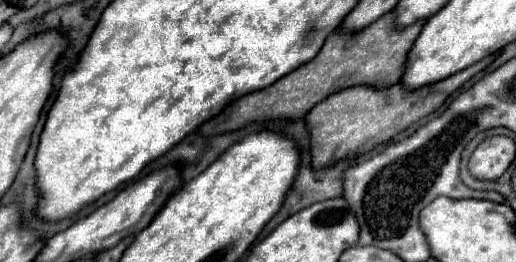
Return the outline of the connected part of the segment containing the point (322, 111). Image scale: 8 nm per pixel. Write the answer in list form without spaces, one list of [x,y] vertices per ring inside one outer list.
[[[500,51],[466,67],[460,73],[454,73],[432,85],[424,85],[420,89],[406,89],[402,83],[390,85],[386,89],[378,89],[372,85],[354,85],[326,97],[306,115],[312,135],[312,165],[316,169],[328,167],[340,159],[352,159],[358,153],[370,151],[374,145],[392,139],[396,133],[408,129],[412,123],[434,113],[454,91],[458,91],[476,73],[484,71],[498,55]]]

